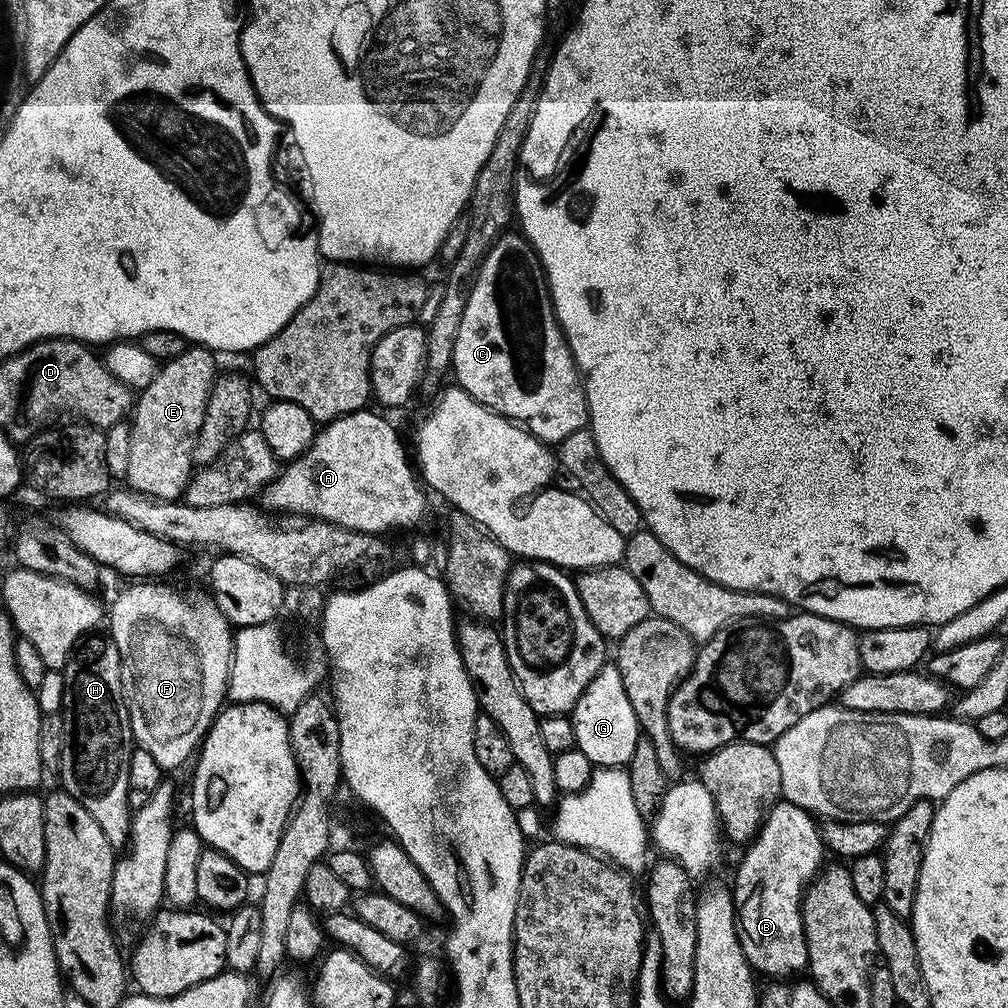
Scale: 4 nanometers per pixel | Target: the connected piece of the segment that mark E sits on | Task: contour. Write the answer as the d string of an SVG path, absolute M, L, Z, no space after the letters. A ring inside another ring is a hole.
M199 346L185 347L182 354L178 354L172 360L163 361L157 367L156 376L139 393L135 401L136 413L133 414L132 420L130 416L132 442L126 484L133 492L141 492L156 500L180 500L187 493L194 475L192 451L198 442L199 431L202 430L203 416L206 414L213 385L217 383L217 375L215 355L209 349Z

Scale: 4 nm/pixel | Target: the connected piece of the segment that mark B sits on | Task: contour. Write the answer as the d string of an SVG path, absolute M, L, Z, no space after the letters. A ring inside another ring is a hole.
M779 799L768 811L760 831L743 849L740 869L736 872L734 899L736 902L736 927L740 929L742 950L748 959L748 965L757 973L772 978L792 978L795 972L803 973L808 967L806 934L800 913L800 903L809 884L816 879L825 863L826 849L822 828L811 812L794 806L786 799Z

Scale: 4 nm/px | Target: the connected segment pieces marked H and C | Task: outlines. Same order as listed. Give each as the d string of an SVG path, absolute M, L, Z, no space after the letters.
M89 635L79 645L78 651L69 659L62 672L64 682L62 723L66 735L58 775L64 783L61 784L63 791L78 798L78 802L82 802L86 810L90 810L90 818L94 818L94 822L102 826L102 834L106 834L113 849L120 850L129 843L130 825L133 818L133 813L128 807L128 767L134 751L134 741L132 728L126 722L128 708L124 704L124 691L122 690L124 672L120 669L118 646L107 635L96 635Z
M501 235L480 262L476 279L466 293L468 301L458 326L450 368L453 373L456 371L455 383L472 399L491 408L499 416L519 422L541 442L559 442L585 427L588 403L584 397L582 377L568 349L568 341L560 331L547 287L543 283L536 284L538 257L529 250L530 245L523 235L515 235Z

